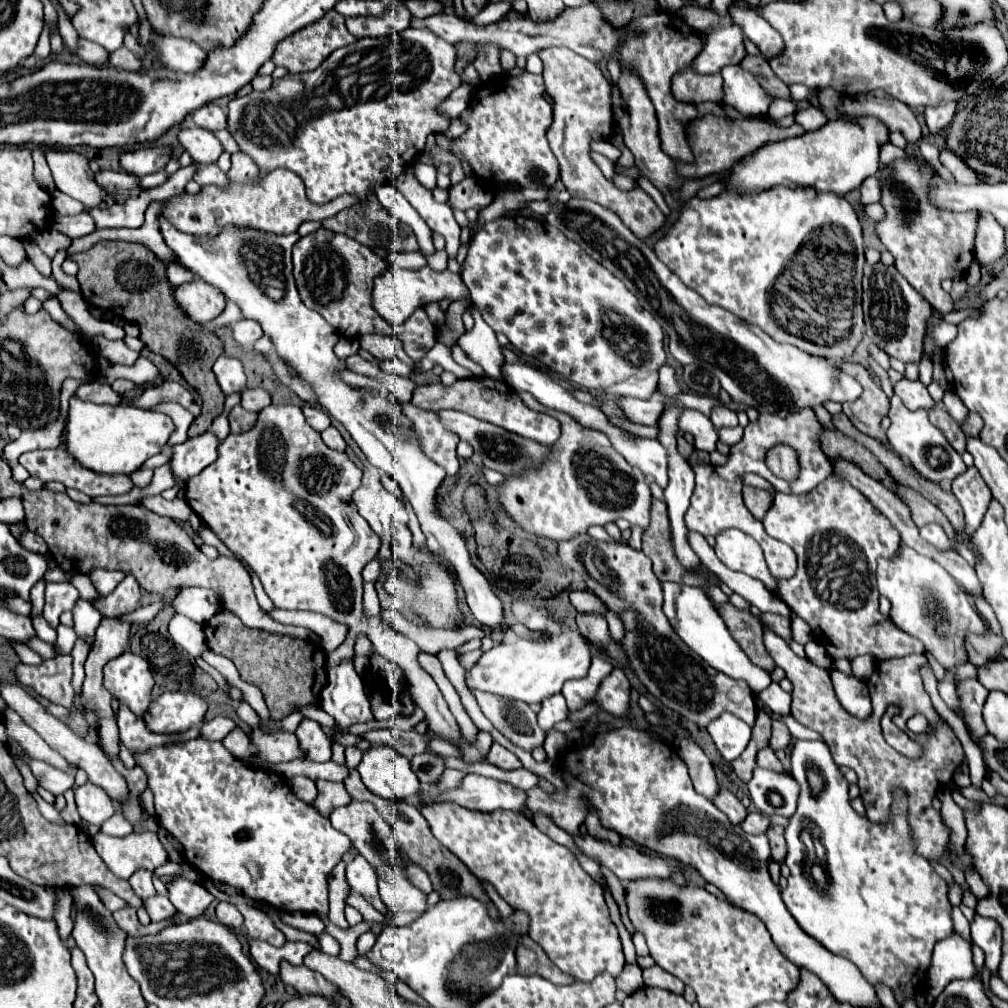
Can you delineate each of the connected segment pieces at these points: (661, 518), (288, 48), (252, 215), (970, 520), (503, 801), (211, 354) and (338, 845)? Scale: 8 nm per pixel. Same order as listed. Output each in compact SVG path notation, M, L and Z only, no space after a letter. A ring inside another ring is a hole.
M655 498L651 506L649 528L643 530L643 552L653 562L653 572L661 582L677 582L677 584L689 584L701 588L701 584L709 580L709 584L721 586L719 576L713 574L705 564L701 564L697 572L685 572L685 568L681 568L681 562L673 552L673 542L669 536L667 506L665 502Z
M329 10L321 20L317 20L317 24L309 24L309 28L303 28L301 32L295 32L293 36L287 36L285 40L281 40L281 44L277 44L271 62L275 66L283 66L287 68L291 74L299 74L299 72L309 72L313 68L319 68L321 62L337 48L341 46L349 46L353 44L355 38L349 34L349 30L345 28L345 18L335 12Z
M239 152L231 156L231 170L227 172L231 186L221 190L215 186L205 186L199 194L181 194L169 200L167 208L163 210L165 218L179 228L181 232L205 236L205 234L217 234L219 228L225 224L235 224L235 226L251 226L259 228L265 232L275 232L275 234L291 234L297 232L299 224L305 220L325 220L345 208L349 204L357 204L357 196L339 196L337 200L331 200L329 204L311 204L305 198L305 186L303 180L285 168L277 168L271 174L267 174L261 184L253 184L253 178L257 178L259 170L253 164L253 160L247 154Z
M972 466L953 480L953 494L965 512L967 532L973 534L983 520L983 514L991 502L991 492L985 480L981 480L977 468Z
M467 774L463 778L463 784L455 790L443 792L439 800L447 802L457 802L463 808L479 810L479 812L495 812L495 810L511 810L511 812L523 812L527 810L525 804L527 792L511 786L507 782L495 780L495 778L485 778L479 774Z
M101 240L97 244L93 244L89 250L79 252L69 256L71 260L75 260L79 264L79 274L77 280L83 286L83 298L89 306L93 308L101 308L101 310L117 310L121 308L121 316L131 318L133 314L133 322L137 322L141 326L141 342L155 354L161 354L165 360L169 360L185 378L185 382L189 386L193 386L197 390L197 394L201 396L201 414L193 420L191 428L189 428L189 438L199 436L203 432L207 432L207 428L211 426L213 418L219 416L223 412L223 392L213 376L213 364L215 360L223 354L223 342L221 338L217 338L211 330L205 330L203 324L197 324L195 320L191 320L175 302L175 286L171 286L169 278L167 278L167 268L165 264L151 252L147 250L143 244L133 244L133 242L123 242L123 240ZM187 352L187 362L181 362L181 354Z
M201 738L151 748L145 754L133 756L149 776L147 784L153 790L155 812L159 814L161 824L183 844L185 862L189 866L199 868L219 882L237 886L253 900L267 902L281 912L307 912L319 914L321 918L329 914L327 878L351 848L351 842L313 806L295 798L283 776L255 766L243 766L221 742Z

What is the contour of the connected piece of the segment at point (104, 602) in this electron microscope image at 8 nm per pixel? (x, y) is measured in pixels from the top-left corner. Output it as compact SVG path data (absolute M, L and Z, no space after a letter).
M127 574L127 578L105 598L101 598L99 602L93 602L93 606L103 614L103 616L123 616L133 612L139 606L141 600L141 588L137 584L137 580Z

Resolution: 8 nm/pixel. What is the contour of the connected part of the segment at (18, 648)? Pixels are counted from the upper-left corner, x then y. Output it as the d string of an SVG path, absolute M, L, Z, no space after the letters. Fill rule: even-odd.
M12 642L11 647L15 650L21 662L25 664L39 665L43 661L43 658L38 653L31 650L26 645L23 645L21 643Z

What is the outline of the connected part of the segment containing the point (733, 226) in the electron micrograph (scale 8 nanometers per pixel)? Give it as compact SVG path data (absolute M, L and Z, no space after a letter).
M773 186L771 190L765 190L761 194L733 194L727 190L709 200L691 198L681 208L677 220L671 224L671 228L665 232L665 236L661 236L653 246L659 260L665 262L669 266L669 270L673 270L683 280L685 286L693 288L699 296L703 296L707 304L717 304L725 310L731 310L741 320L747 320L747 322L759 326L765 334L769 334L777 342L793 344L809 354L825 356L831 362L849 358L853 354L855 346L861 342L863 332L865 332L863 330L865 328L863 310L861 310L861 268L865 264L863 248L865 246L863 246L857 214L843 196L837 196L833 192L815 192L811 188L785 188L785 186Z

